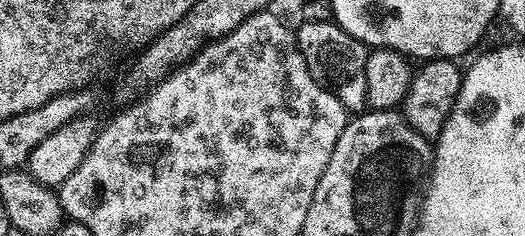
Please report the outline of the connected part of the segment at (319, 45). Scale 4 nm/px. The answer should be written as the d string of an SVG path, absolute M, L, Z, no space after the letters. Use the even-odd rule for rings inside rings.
M334 21L327 23L309 23L301 22L301 27L295 28L296 47L302 53L302 57L306 61L306 69L310 74L320 82L321 85L327 85L335 90L338 101L342 101L342 105L350 113L360 113L365 110L368 102L368 94L366 93L366 57L368 51L365 44L358 42L350 33L346 33Z

